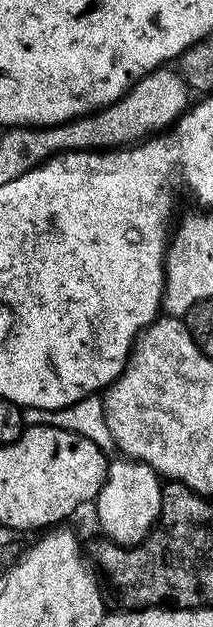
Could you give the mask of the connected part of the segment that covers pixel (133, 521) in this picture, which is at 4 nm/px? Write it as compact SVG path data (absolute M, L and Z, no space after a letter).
M118 456L115 462L113 459L106 469L106 483L96 499L101 533L122 546L137 546L148 537L162 513L162 488L160 475L148 464L125 456Z

